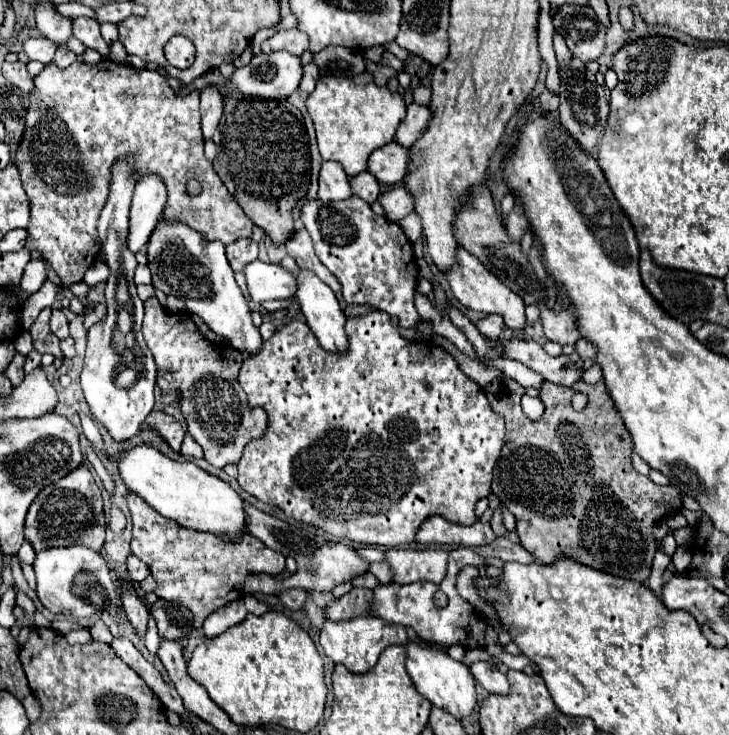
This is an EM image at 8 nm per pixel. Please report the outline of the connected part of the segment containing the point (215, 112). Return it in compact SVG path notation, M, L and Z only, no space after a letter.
M204 89L202 91L202 103L200 103L200 111L202 111L202 133L204 139L212 139L218 121L222 117L222 97L216 89Z

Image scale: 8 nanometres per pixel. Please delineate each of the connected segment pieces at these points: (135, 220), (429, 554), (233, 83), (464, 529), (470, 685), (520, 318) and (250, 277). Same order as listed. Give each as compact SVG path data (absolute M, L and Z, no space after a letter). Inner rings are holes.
M144 175L134 191L130 209L130 235L128 247L136 253L150 239L158 217L166 205L166 185L158 175Z
M388 549L384 563L392 569L392 581L394 583L416 583L416 581L432 581L440 583L446 575L446 551L414 551L414 549Z
M276 51L270 55L260 53L258 61L254 59L250 65L234 69L234 73L226 79L226 87L260 99L284 99L298 89L300 77L302 65L296 55L288 51ZM256 67L258 77L252 75Z
M430 515L416 533L418 545L460 545L460 547L478 547L494 541L494 531L490 523L476 519L472 525L456 525L440 515Z
M408 643L408 659L406 659L406 671L414 681L416 691L428 699L434 707L448 711L450 715L454 715L456 719L466 719L472 715L472 711L476 709L476 691L474 691L474 677L470 673L470 669L460 663L454 661L452 657L446 655L446 651L442 647L424 647L424 645L416 645L416 643Z
M462 247L456 249L456 263L444 271L444 277L454 293L454 297L468 309L478 313L498 313L504 315L504 321L510 329L522 329L524 327L524 301L510 291L496 275L492 275L474 255L464 251Z
M252 261L244 267L250 299L256 303L272 299L290 299L296 293L294 275L280 265Z

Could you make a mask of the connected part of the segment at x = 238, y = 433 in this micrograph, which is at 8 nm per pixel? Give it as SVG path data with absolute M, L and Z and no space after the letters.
M156 297L144 301L144 309L142 335L158 365L156 383L160 391L176 391L180 395L180 409L188 423L188 433L202 445L208 463L214 467L238 463L246 443L262 437L266 429L266 411L262 407L250 409L246 393L238 385L240 365L226 361L222 349L202 333L206 323L186 323L184 315L170 313Z

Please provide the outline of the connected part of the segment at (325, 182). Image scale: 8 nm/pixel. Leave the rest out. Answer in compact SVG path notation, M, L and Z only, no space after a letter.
M324 161L320 169L318 197L322 201L340 201L348 199L350 195L352 189L348 185L348 175L342 171L342 167L336 161Z

